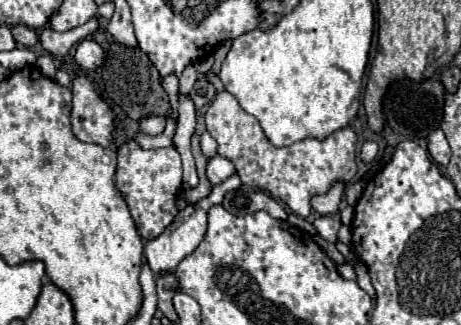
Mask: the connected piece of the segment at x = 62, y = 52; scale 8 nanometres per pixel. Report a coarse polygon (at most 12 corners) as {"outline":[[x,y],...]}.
{"outline":[[98,16],[68,32],[44,26],[40,44],[52,56],[66,56],[72,44],[98,28]]}

